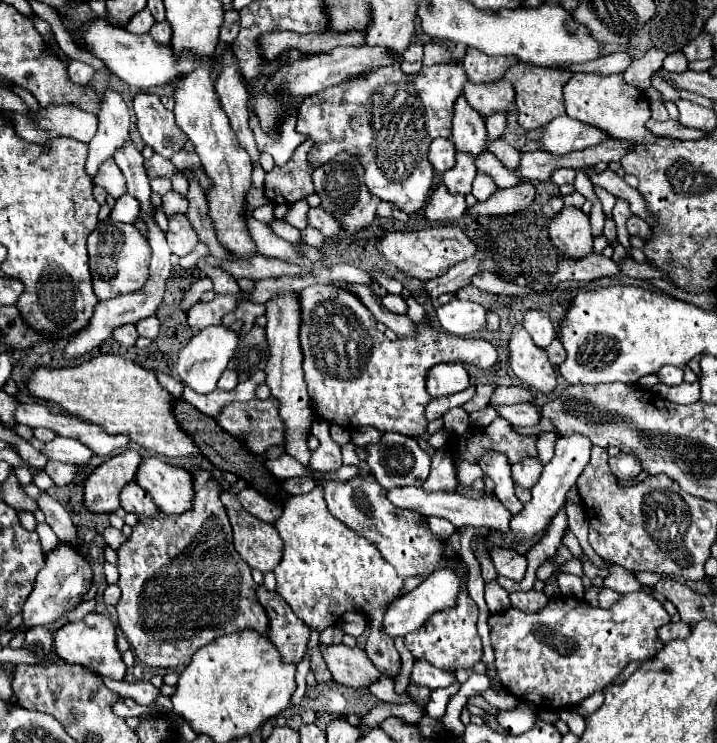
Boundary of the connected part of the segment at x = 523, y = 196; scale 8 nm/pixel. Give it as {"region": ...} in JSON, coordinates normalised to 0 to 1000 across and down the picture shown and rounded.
{"region":[[[729,245],[715,253],[699,253],[693,256],[682,269],[665,272],[651,285],[660,291],[702,291],[702,288],[718,288],[738,280],[738,275],[746,266],[746,250],[743,245]]]}

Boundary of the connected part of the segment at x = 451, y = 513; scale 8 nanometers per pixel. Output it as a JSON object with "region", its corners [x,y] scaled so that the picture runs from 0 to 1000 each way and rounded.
{"region":[[[679,643],[676,646],[676,665],[671,670],[657,670],[657,668],[646,668],[646,665],[635,665],[635,662],[593,662],[584,654],[562,654],[562,657],[545,657],[540,659],[540,670],[545,678],[551,678],[554,684],[565,684],[573,689],[582,689],[587,694],[618,694],[623,697],[635,711],[643,708],[662,708],[662,711],[688,711],[688,713],[699,713],[699,716],[710,716],[710,700],[713,700],[713,689],[702,681],[702,676],[690,668],[688,662],[688,649]]]}

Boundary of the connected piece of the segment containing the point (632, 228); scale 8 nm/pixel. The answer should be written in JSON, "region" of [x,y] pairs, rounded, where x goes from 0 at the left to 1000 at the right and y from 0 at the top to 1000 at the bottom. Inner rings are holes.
{"region":[[[880,291],[880,293],[874,296],[874,310],[877,310],[877,315],[891,318],[894,323],[902,323],[902,320],[908,318],[908,307],[905,307],[905,301],[902,301],[900,296],[888,293],[888,291]]]}

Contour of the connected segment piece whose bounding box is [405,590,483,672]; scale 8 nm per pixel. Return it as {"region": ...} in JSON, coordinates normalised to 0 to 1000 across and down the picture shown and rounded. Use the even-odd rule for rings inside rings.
{"region":[[[651,794],[640,799],[635,821],[615,821],[604,826],[587,848],[568,853],[565,869],[576,880],[576,886],[596,888],[604,896],[626,904],[637,904],[640,899],[660,899],[674,883],[674,869],[665,853],[665,813],[654,805]]]}

